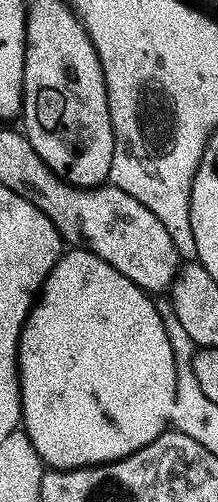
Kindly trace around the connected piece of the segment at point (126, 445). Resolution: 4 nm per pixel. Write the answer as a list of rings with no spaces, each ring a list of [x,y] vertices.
[[[72,248],[65,251],[48,274],[20,333],[18,365],[22,429],[34,444],[45,467],[53,470],[75,470],[82,466],[98,466],[105,462],[116,462],[119,458],[125,458],[127,454],[133,454],[135,450],[141,450],[143,446],[153,442],[171,423],[174,392],[177,391],[177,372],[174,368],[170,340],[166,337],[165,324],[157,311],[155,301],[147,291],[138,288],[133,281],[128,280],[116,268],[111,268],[110,264],[101,257],[94,256],[89,250]]]

